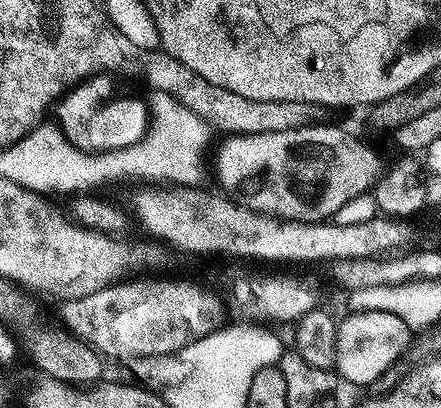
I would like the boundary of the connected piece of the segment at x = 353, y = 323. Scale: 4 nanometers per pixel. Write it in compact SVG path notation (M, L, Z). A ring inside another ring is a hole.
M350 312L344 319L338 320L337 329L337 361L334 370L344 384L352 383L355 387L367 387L375 383L398 359L407 354L413 342L413 329L385 312Z

